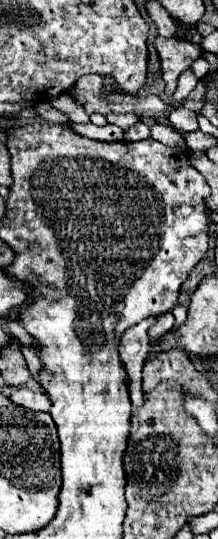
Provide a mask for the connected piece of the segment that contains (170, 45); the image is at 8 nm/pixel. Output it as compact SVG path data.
M157 37L155 39L155 47L159 51L159 57L161 57L161 65L163 65L163 81L165 81L165 97L167 97L167 91L173 91L177 89L177 79L179 75L191 67L191 63L199 57L201 53L201 47L195 47L195 43L189 43L189 41L183 41L183 39L165 39L165 37Z

